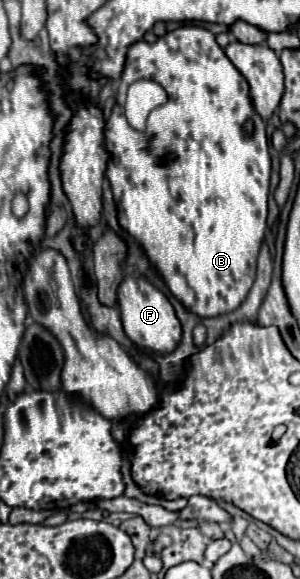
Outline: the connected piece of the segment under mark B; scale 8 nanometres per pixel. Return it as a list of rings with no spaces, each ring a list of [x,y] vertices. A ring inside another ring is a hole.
[[[182,25],[162,37],[158,37],[154,43],[146,43],[146,41],[136,41],[128,47],[126,53],[126,63],[124,63],[124,71],[122,71],[122,79],[118,85],[118,93],[116,93],[116,105],[112,109],[110,119],[106,121],[104,127],[104,149],[108,151],[110,159],[108,159],[108,169],[106,169],[106,177],[110,181],[114,201],[118,205],[118,221],[124,227],[124,231],[128,235],[132,235],[144,249],[146,249],[146,257],[150,259],[152,267],[156,269],[156,273],[164,279],[164,283],[168,285],[170,293],[190,311],[196,313],[198,317],[218,317],[224,313],[234,311],[248,295],[254,277],[256,277],[256,257],[264,239],[264,231],[266,231],[266,215],[268,215],[268,197],[270,188],[271,175],[271,157],[268,153],[268,137],[266,135],[266,123],[254,111],[252,99],[250,99],[250,87],[248,81],[244,79],[244,75],[232,65],[232,61],[226,57],[224,49],[216,43],[214,35],[210,31],[206,31],[204,27],[196,27],[196,25]],[[140,79],[148,79],[148,81],[156,81],[158,85],[164,87],[168,101],[160,107],[156,107],[150,113],[150,121],[144,133],[136,131],[130,127],[130,123],[124,117],[124,99],[126,99],[126,91],[134,81]],[[246,119],[251,119],[255,124],[255,131],[251,135],[244,135],[242,125]]]

